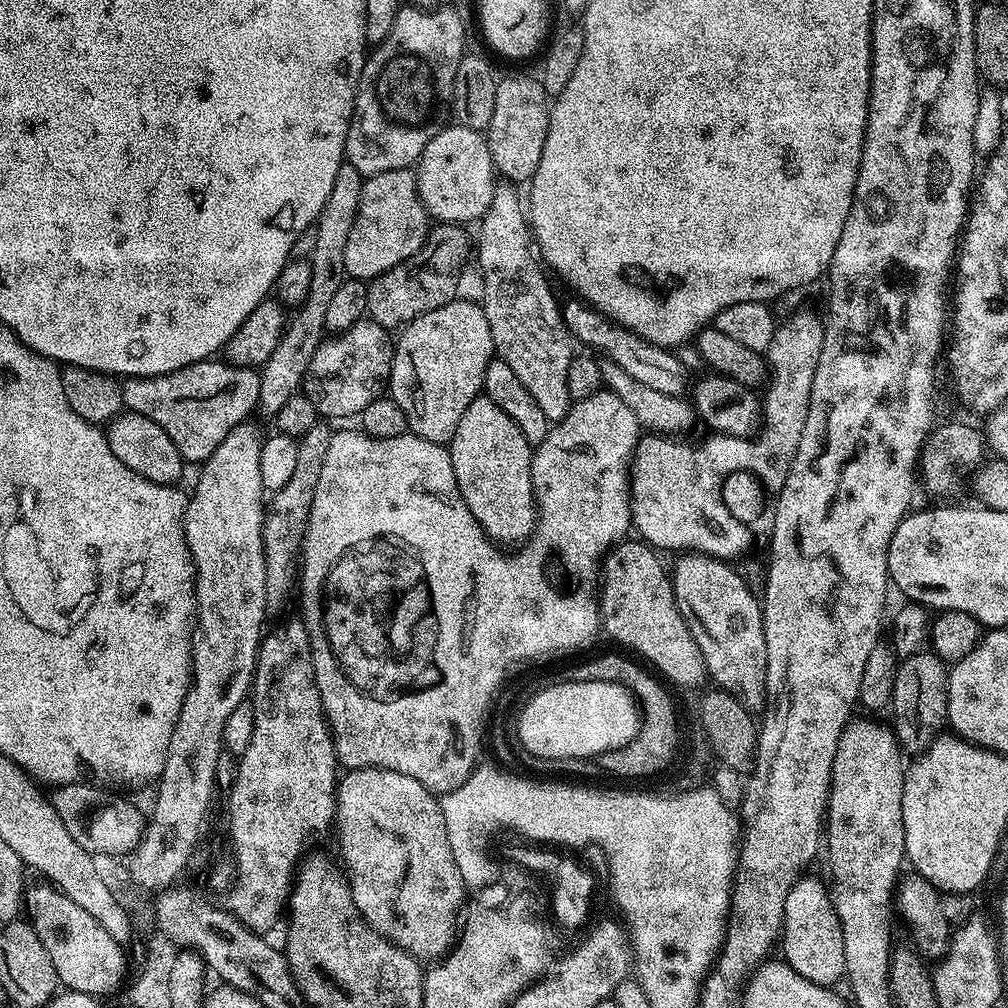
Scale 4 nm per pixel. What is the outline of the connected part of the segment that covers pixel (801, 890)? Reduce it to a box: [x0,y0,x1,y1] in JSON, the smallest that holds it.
[783,874,845,986]

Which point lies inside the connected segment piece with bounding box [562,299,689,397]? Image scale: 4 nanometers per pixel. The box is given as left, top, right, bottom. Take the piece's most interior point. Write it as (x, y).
(659, 368)

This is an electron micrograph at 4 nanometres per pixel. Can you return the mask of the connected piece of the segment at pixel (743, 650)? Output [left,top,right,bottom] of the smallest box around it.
[670,550,768,713]

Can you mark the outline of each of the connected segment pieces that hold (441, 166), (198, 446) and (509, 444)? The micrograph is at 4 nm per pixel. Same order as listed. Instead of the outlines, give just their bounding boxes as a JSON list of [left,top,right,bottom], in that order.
[[414,122,498,226],[122,358,260,462],[450,396,536,544]]

